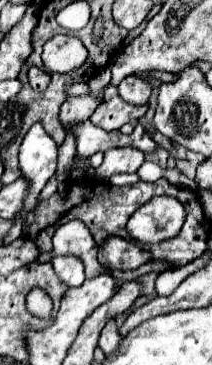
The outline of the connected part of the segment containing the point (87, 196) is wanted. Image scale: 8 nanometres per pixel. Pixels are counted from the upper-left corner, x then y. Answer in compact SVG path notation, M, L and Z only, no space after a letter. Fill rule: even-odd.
M158 179L156 183L144 183L138 181L136 185L126 185L126 187L108 187L104 183L98 181L98 185L84 185L84 187L70 187L66 197L60 197L58 193L52 195L47 200L42 201L36 209L34 225L30 227L30 231L26 233L34 243L38 243L42 253L48 253L52 249L52 235L54 229L60 227L62 223L68 223L70 219L82 219L86 223L86 227L90 229L92 237L96 239L96 243L100 245L102 239L106 239L108 235L120 235L124 239L128 239L126 233L126 221L132 215L132 211L136 211L140 205L144 205L148 199L152 199L154 195L172 195L182 199L186 193L192 191L184 191L180 187L172 187L168 185L166 179Z

